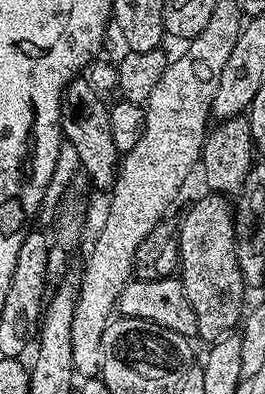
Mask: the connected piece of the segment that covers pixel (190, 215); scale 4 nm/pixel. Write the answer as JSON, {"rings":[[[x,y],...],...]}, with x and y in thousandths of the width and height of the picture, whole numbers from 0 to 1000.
{"rings":[[[781,497],[747,503],[698,536],[694,563],[675,563],[672,701],[694,723],[702,759],[717,759],[717,779],[732,779],[732,810],[747,810],[751,863],[796,871],[872,848],[909,822],[928,794],[928,726],[891,645],[891,553],[879,523],[860,523],[857,497]]]}

